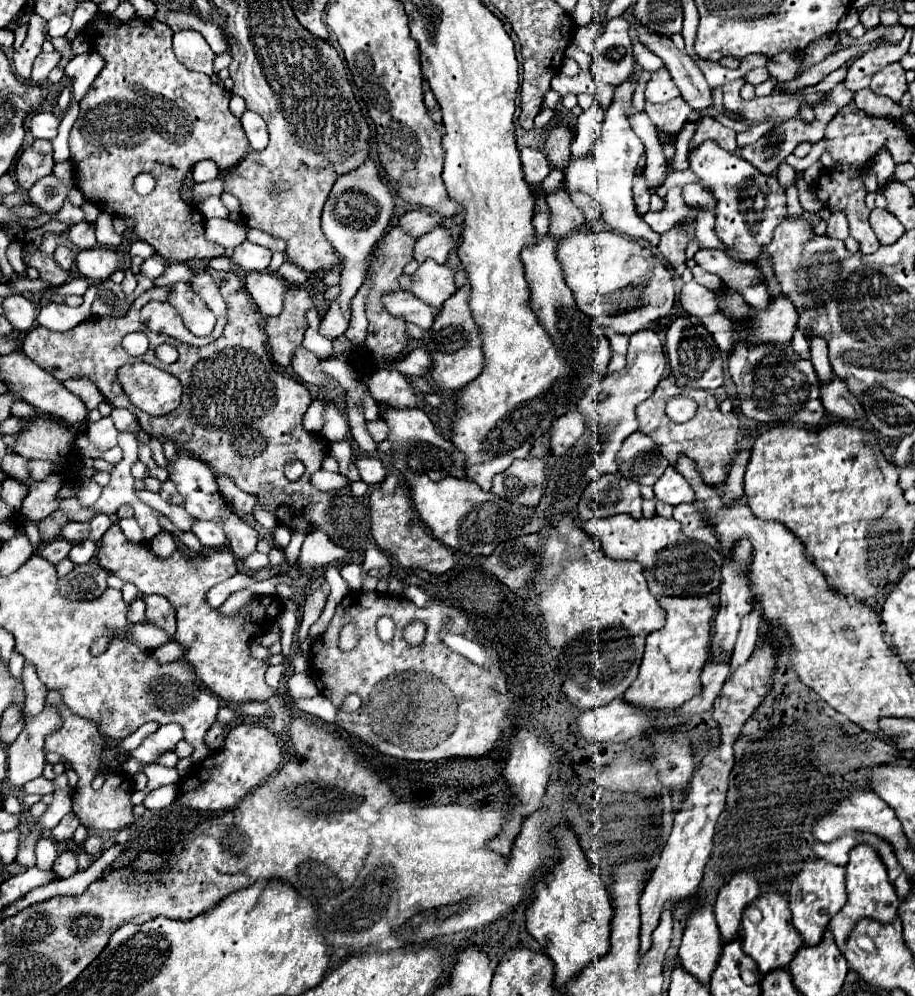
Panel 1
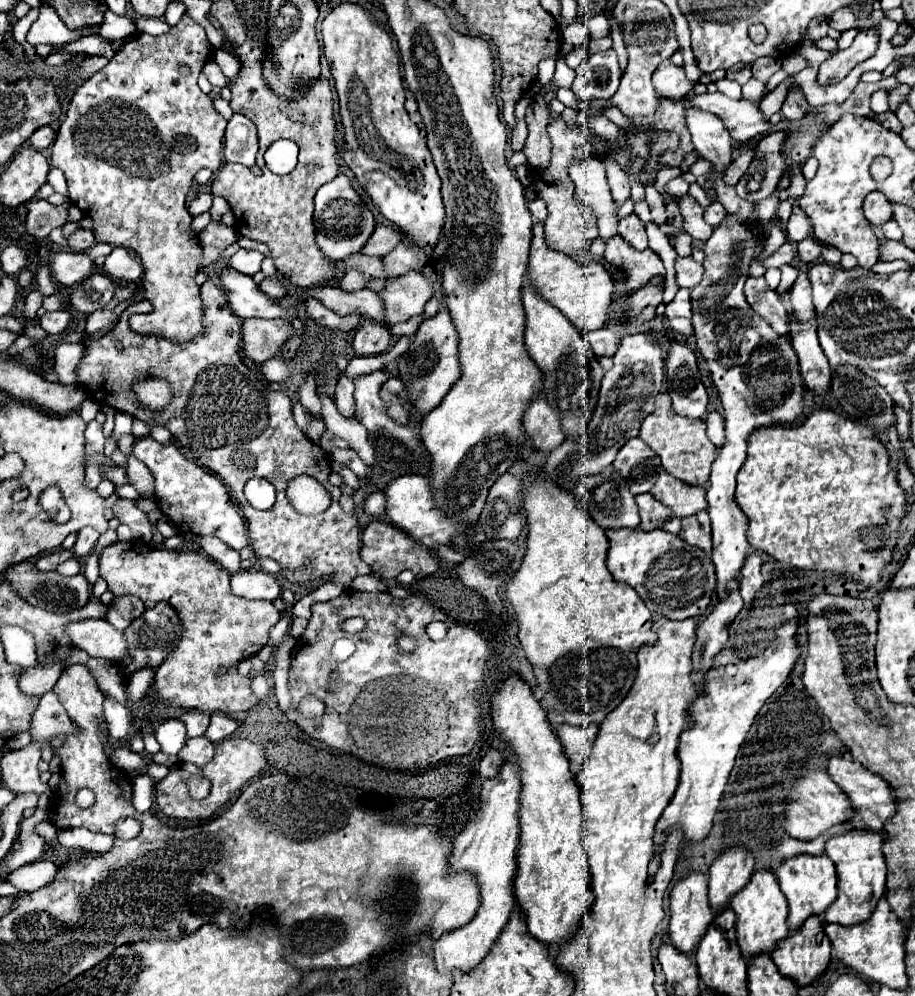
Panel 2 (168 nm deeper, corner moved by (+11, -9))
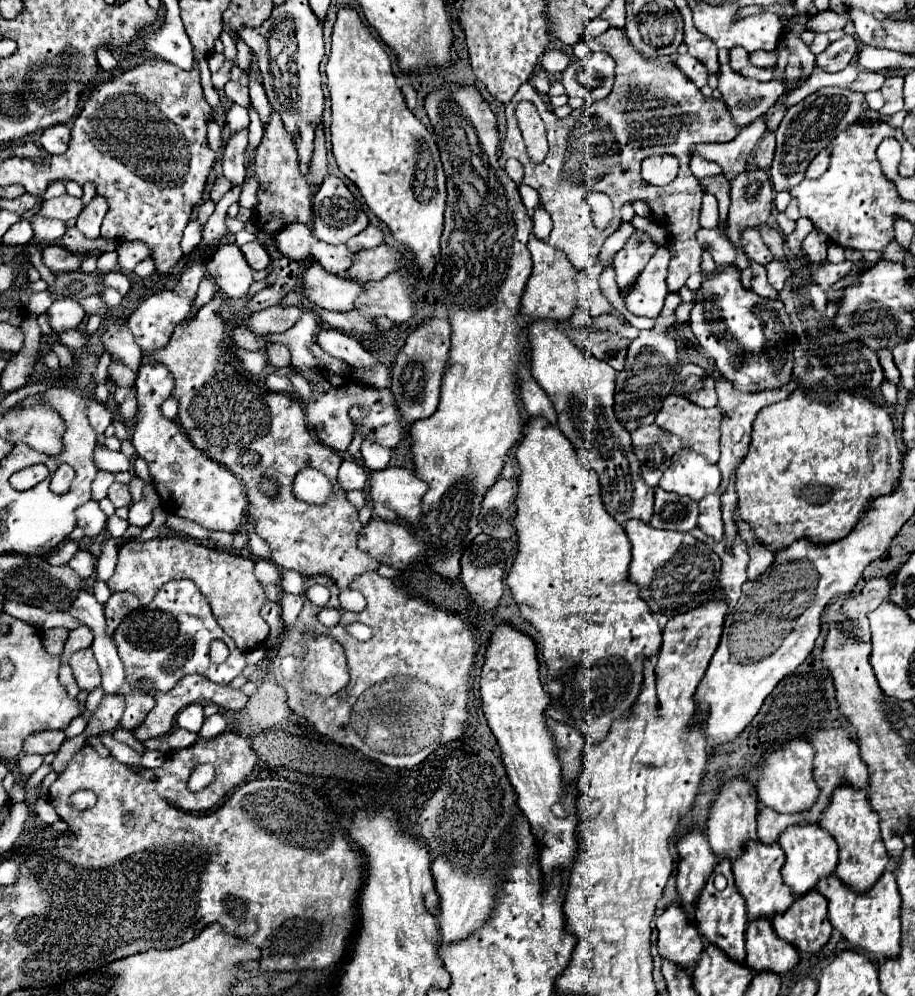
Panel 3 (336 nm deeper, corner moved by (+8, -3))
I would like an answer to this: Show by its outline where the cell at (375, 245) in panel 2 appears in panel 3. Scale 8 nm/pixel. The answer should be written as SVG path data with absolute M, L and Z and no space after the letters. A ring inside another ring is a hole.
M367 226L361 234L353 236L345 246L349 248L349 252L355 254L355 252L359 252L363 248L375 248L381 242L383 242L383 232L379 228L375 228L375 226Z

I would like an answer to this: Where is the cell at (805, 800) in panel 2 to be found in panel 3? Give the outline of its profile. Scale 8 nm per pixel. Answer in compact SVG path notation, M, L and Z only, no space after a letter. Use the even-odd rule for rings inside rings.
M791 740L783 750L767 752L761 756L761 774L757 778L759 800L777 812L803 812L809 810L819 794L813 780L813 748L805 740Z

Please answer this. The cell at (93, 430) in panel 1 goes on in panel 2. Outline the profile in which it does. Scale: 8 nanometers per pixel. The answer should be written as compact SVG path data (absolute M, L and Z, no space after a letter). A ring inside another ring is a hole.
M92 420L86 426L86 460L96 456L96 454L102 454L104 452L104 442L106 442L106 438L102 434L102 424Z

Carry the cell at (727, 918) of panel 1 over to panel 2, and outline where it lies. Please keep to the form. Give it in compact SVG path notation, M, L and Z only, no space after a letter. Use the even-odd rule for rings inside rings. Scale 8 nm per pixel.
M740 848L726 850L710 866L708 898L714 914L730 906L732 896L738 894L750 882L752 872L754 872L754 856Z

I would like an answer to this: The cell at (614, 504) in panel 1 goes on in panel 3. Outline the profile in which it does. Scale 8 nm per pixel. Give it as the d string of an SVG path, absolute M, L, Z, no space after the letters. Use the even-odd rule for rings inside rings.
M537 320L529 326L531 344L531 372L539 386L547 392L557 410L557 426L577 450L577 456L597 472L603 492L605 510L625 524L631 518L649 522L653 516L655 490L641 478L641 468L631 446L631 434L621 426L613 414L615 378L617 372L579 350L553 320Z

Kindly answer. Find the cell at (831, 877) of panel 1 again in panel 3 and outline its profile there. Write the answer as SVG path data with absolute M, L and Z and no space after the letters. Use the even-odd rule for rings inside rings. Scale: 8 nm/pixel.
M799 822L799 824L793 824L793 826L785 828L781 832L779 846L787 854L787 860L785 860L785 866L783 866L781 874L783 874L785 884L789 884L791 892L795 896L801 896L801 894L809 892L811 888L815 888L815 884L821 878L829 876L837 866L837 842L833 842L833 836L825 834L825 830L821 830L819 824Z

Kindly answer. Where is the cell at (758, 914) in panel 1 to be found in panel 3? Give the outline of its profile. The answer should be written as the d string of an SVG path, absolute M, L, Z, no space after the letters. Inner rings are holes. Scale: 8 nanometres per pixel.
M745 842L745 854L741 854L741 858L737 858L737 862L733 862L733 874L735 874L735 884L739 888L739 892L743 894L745 902L747 902L747 920L755 920L761 916L775 916L779 912L785 912L793 898L793 892L789 890L789 886L785 886L783 878L781 878L781 868L785 862L785 852L781 850L779 844L763 844L763 842Z

